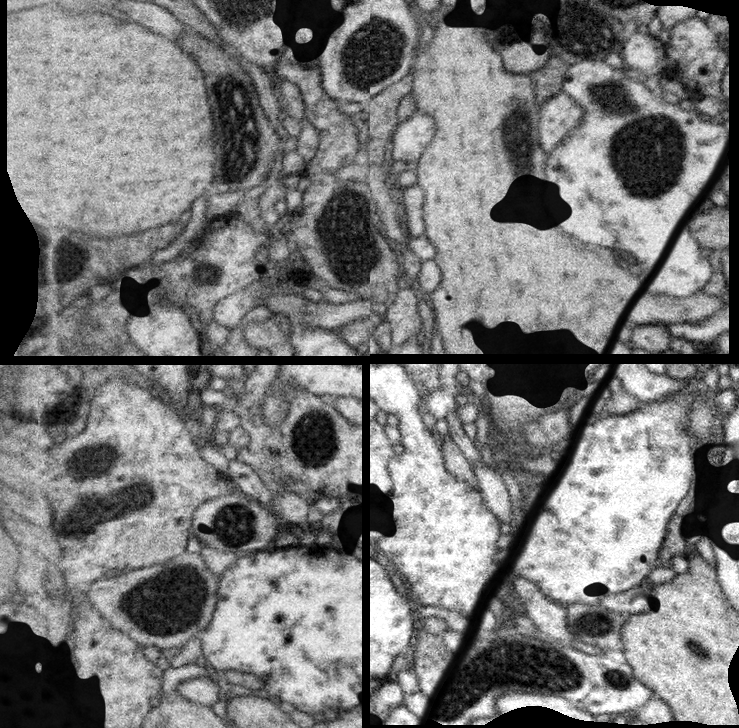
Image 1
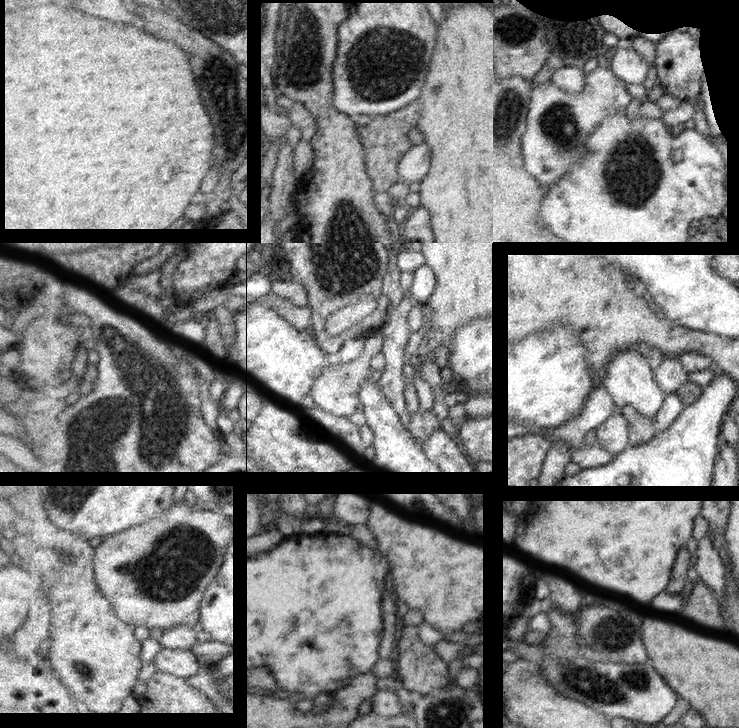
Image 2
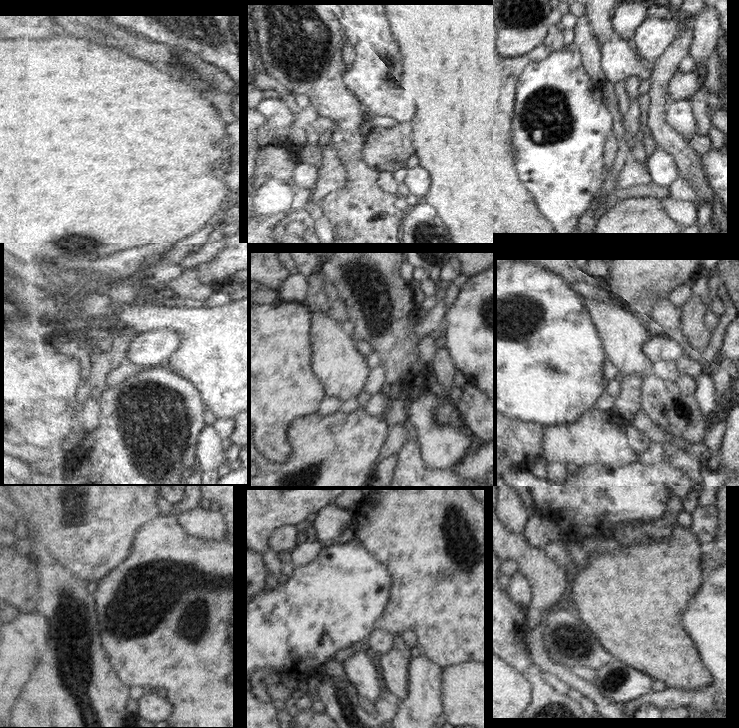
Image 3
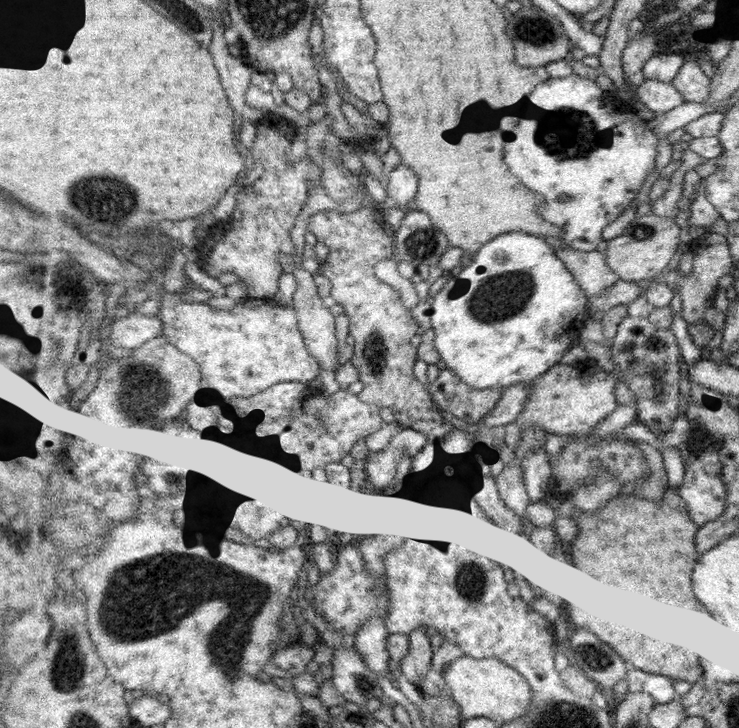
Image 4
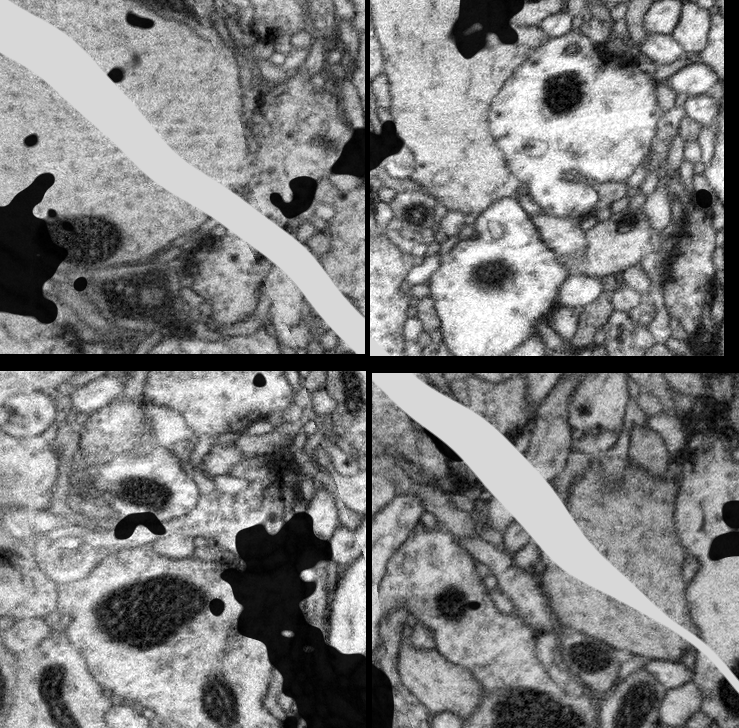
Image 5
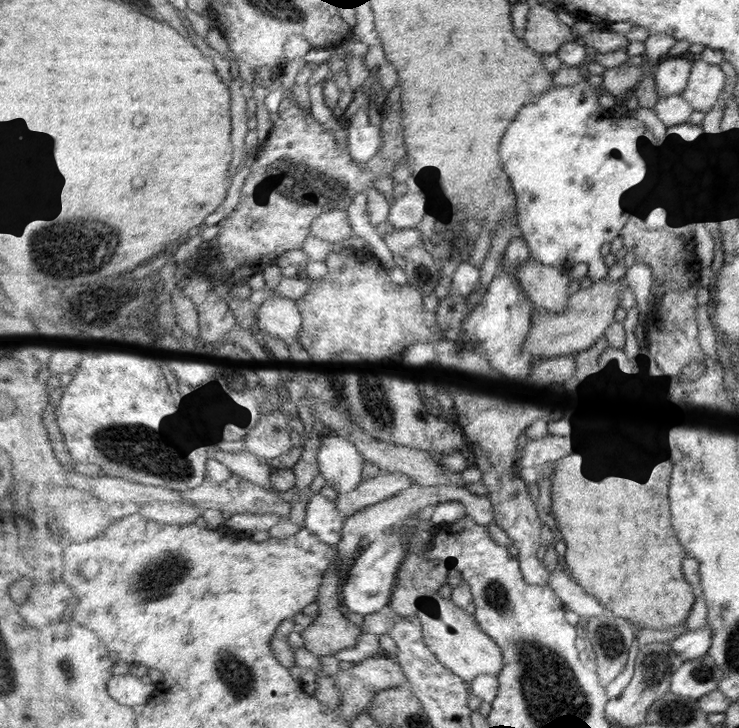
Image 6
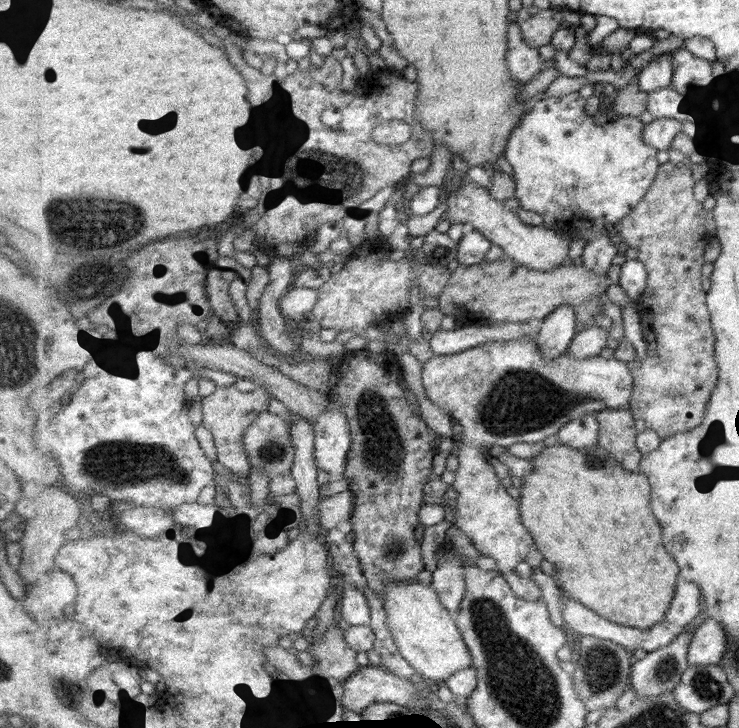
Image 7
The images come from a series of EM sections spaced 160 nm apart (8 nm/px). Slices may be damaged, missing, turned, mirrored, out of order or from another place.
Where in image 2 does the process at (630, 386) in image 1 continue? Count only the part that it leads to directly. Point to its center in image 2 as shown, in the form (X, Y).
(630, 379)

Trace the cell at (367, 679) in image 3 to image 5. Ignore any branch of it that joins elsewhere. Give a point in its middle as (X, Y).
(360, 595)

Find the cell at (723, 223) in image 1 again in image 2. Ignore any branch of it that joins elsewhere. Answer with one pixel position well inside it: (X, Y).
(734, 262)

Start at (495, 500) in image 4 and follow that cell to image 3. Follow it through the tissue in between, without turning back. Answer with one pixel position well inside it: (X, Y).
(550, 583)

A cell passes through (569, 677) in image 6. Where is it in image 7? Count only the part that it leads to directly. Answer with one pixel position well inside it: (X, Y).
(531, 721)

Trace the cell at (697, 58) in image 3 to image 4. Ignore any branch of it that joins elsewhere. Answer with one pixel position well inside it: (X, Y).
(726, 187)

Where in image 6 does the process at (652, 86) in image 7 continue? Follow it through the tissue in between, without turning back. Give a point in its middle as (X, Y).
(673, 75)

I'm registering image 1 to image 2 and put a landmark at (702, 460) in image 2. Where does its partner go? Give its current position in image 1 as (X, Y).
(686, 424)

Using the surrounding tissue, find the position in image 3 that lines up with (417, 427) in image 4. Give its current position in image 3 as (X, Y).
(433, 447)

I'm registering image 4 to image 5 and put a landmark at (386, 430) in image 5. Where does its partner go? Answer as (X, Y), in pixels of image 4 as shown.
(395, 404)

